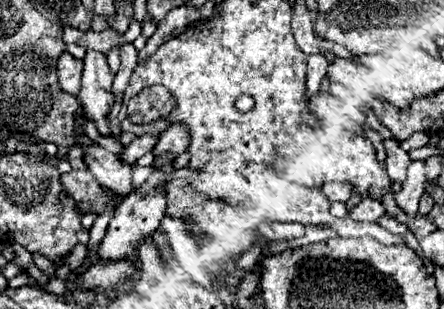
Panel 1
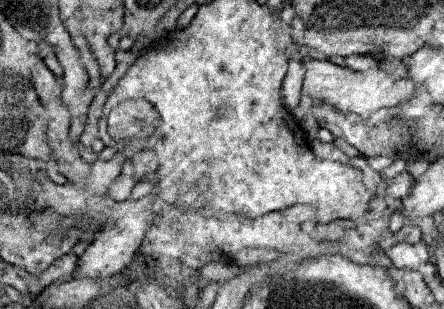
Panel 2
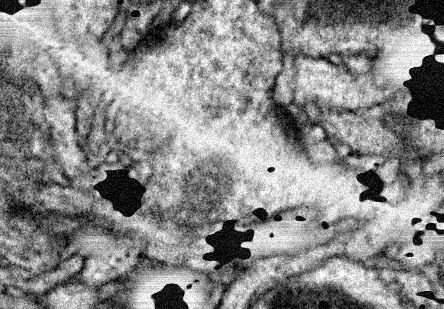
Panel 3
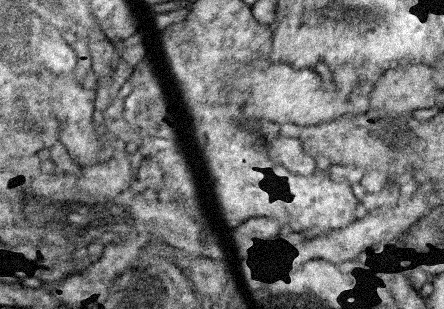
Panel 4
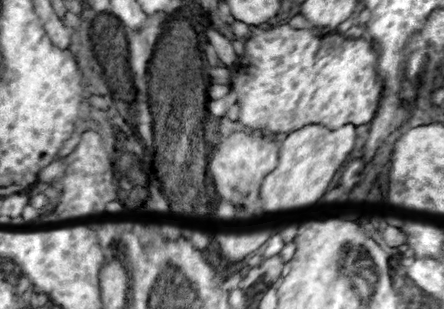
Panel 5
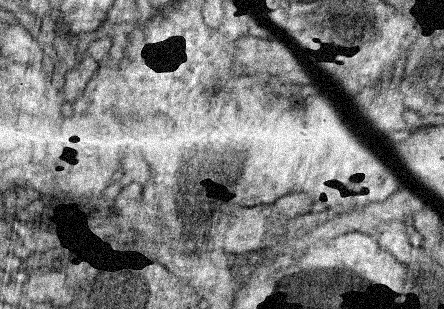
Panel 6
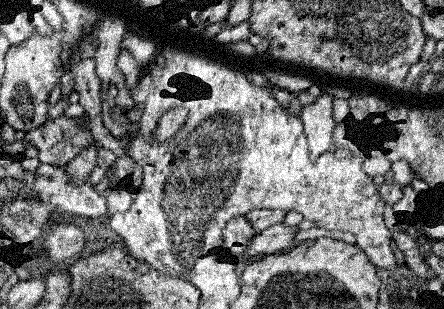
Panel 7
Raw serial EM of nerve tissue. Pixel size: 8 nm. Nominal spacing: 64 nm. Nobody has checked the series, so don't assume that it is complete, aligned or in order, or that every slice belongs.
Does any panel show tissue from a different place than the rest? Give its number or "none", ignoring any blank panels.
5

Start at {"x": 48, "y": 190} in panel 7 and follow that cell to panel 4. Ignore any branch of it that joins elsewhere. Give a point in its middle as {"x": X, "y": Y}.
{"x": 107, "y": 179}

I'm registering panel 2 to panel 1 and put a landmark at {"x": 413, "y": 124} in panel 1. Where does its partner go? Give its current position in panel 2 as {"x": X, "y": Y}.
{"x": 381, "y": 142}

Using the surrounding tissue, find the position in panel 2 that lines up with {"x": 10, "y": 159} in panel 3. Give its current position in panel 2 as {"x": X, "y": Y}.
{"x": 4, "y": 156}

